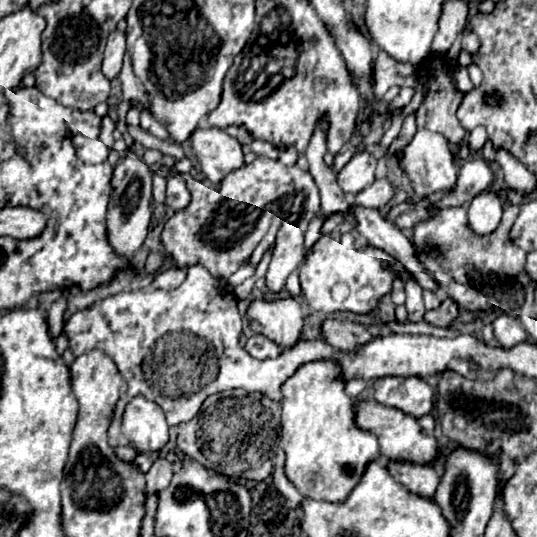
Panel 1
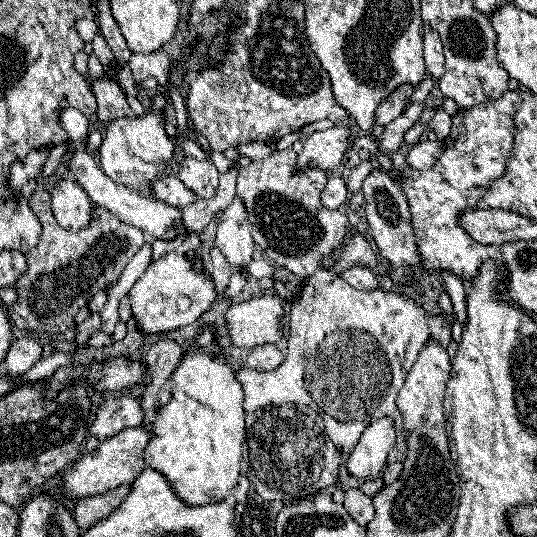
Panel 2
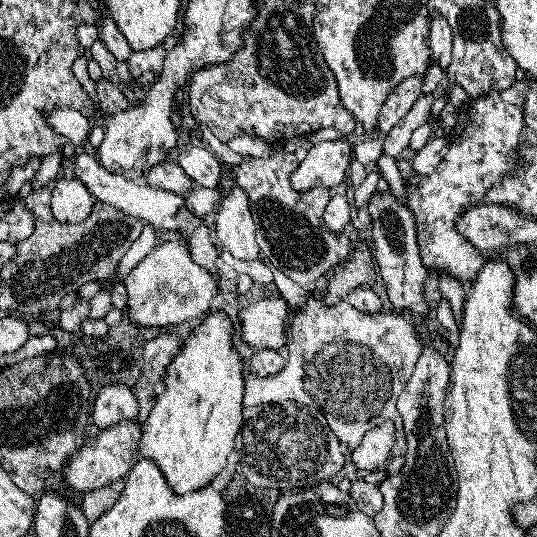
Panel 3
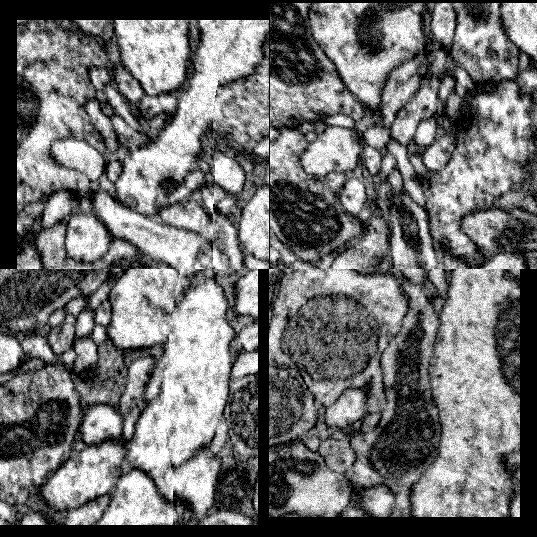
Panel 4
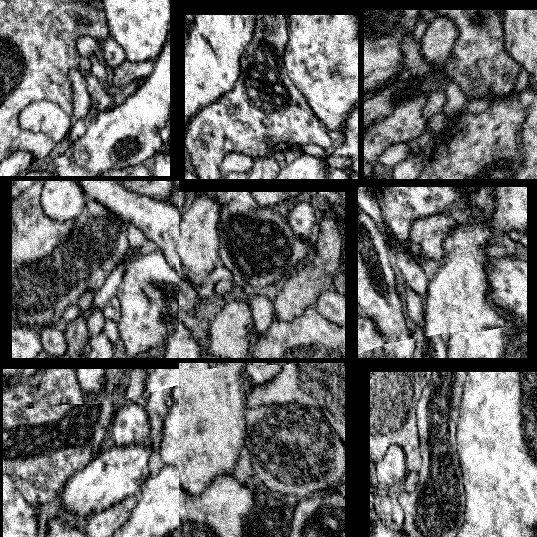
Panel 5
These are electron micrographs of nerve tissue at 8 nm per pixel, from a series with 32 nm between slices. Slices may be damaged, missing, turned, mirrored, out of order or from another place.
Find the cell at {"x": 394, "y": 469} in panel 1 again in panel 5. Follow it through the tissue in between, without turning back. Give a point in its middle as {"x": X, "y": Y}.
{"x": 103, "y": 525}

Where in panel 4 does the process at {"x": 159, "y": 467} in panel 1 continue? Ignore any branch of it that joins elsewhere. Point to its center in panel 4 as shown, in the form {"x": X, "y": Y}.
{"x": 339, "y": 456}

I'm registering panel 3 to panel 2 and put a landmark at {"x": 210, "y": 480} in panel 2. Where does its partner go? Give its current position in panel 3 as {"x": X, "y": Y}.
{"x": 196, "y": 471}

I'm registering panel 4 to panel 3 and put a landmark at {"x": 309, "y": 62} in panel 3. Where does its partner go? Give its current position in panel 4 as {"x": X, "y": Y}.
{"x": 306, "y": 51}

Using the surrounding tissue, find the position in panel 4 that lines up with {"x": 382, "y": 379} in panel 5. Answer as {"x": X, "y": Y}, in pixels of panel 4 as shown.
{"x": 346, "y": 334}

